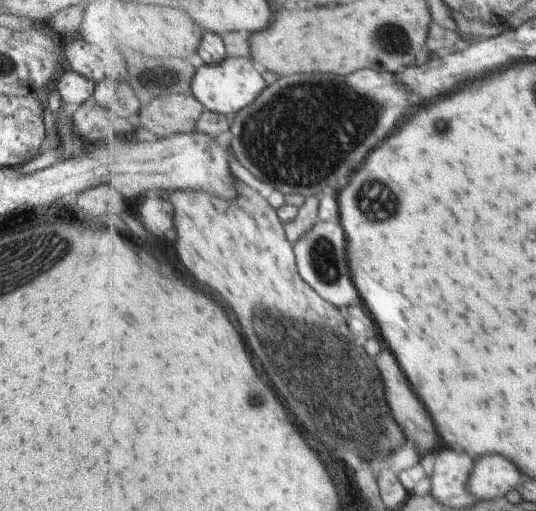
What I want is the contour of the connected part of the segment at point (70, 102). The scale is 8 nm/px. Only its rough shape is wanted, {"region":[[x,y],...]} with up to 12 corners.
{"region":[[66,66],[55,80],[64,109],[91,96],[94,79]]}

